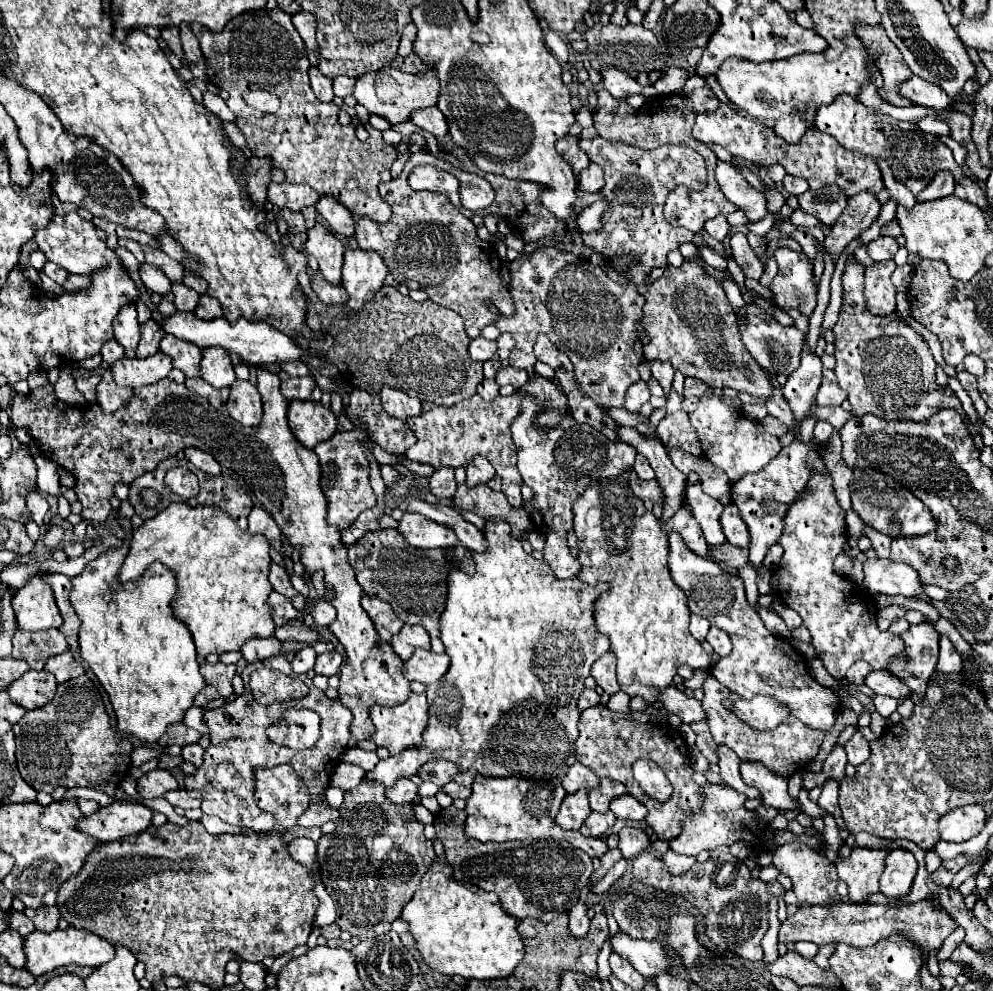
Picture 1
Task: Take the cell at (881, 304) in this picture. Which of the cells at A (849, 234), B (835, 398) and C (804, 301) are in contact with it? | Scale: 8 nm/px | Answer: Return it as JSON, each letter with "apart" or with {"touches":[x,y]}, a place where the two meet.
{"A":"apart","B":"apart","C":"apart"}

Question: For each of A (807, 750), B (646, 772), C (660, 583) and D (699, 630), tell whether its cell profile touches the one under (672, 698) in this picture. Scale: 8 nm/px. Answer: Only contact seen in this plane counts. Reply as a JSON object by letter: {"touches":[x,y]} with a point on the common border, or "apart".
{"A":{"touches":[704,710]},"B":"apart","C":{"touches":[661,690]},"D":"apart"}

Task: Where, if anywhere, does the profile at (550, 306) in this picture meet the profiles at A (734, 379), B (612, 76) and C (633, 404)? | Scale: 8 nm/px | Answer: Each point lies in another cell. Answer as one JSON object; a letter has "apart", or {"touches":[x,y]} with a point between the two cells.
{"A":{"touches":[642,307]},"B":"apart","C":{"touches":[627,390]}}

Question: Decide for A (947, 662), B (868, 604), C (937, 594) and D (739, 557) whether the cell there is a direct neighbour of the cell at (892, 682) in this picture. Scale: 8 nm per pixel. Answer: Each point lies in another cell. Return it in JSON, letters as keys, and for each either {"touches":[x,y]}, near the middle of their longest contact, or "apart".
{"A":"apart","B":{"touches":[880,669]},"C":"apart","D":"apart"}

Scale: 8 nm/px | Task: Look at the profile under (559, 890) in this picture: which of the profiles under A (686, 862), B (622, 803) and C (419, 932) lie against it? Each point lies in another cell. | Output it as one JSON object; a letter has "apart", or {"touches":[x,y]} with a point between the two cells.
{"A":"apart","B":"apart","C":{"touches":[480,888]}}

